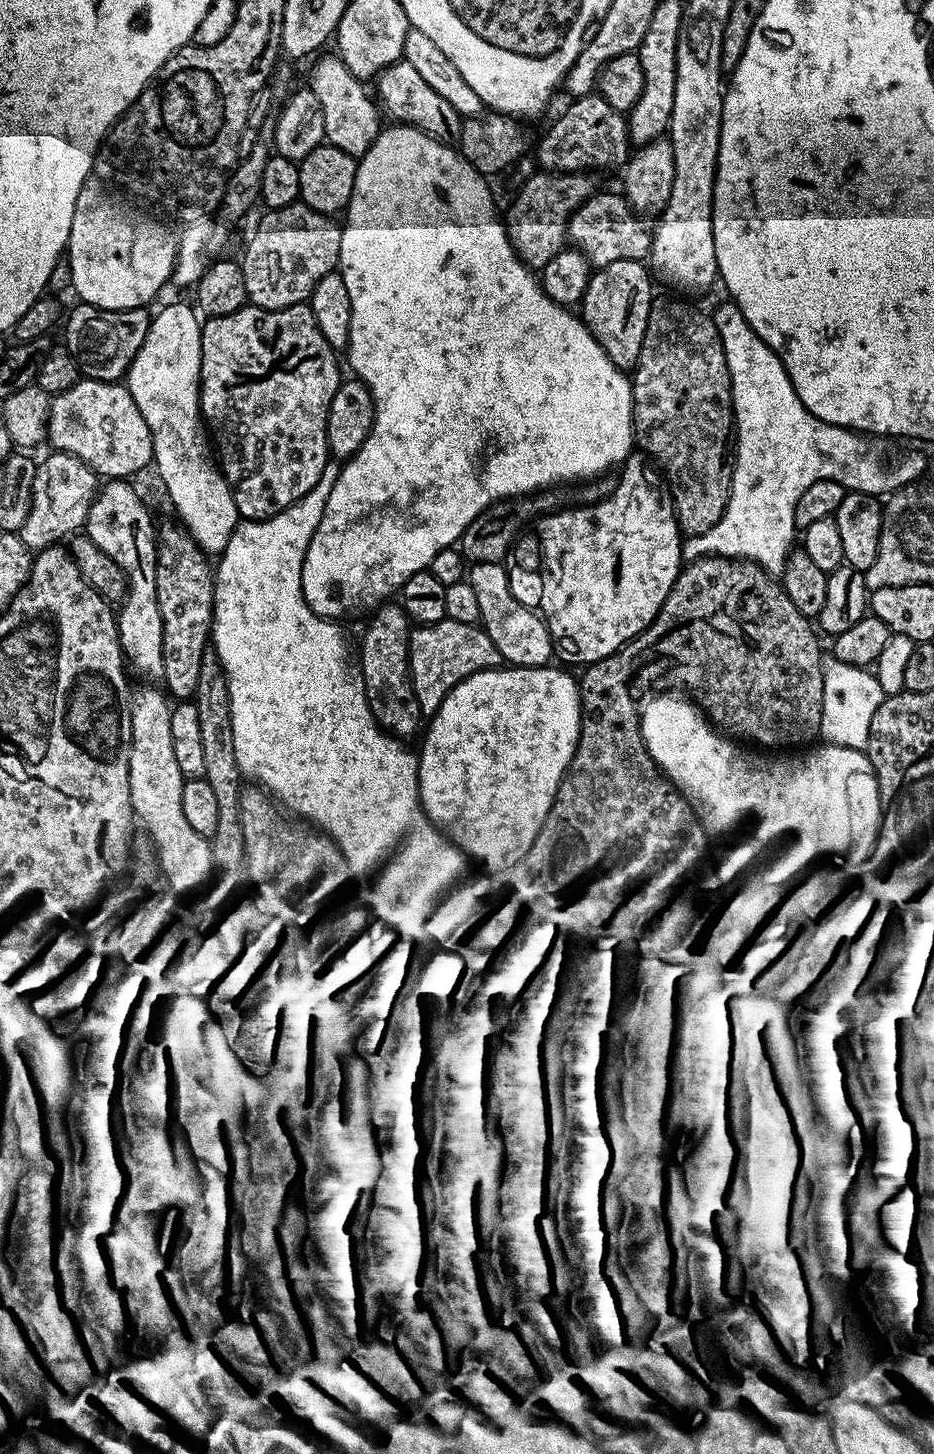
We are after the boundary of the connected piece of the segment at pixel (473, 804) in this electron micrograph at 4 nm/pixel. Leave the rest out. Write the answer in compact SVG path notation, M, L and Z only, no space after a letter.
M501 666L491 668L485 672L474 674L454 690L438 706L436 715L427 721L428 733L424 736L424 745L418 748L418 759L420 762L420 801L424 807L424 812L431 818L433 824L448 837L452 843L460 847L464 855L473 861L481 860L487 871L507 873L534 846L534 838L538 838L538 830L542 822L546 822L546 814L552 805L552 799L556 797L558 786L562 782L565 770L572 761L572 755L576 753L576 743L580 737L580 689L578 687L577 677L571 676L563 667L552 668L545 666L542 668L518 668L515 666Z

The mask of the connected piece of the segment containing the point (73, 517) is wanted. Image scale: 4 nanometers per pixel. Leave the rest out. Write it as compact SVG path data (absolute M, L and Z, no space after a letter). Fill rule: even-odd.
M53 451L51 455L37 463L28 515L18 533L29 550L59 545L63 536L68 538L79 533L87 525L90 506L96 500L98 477L95 470L69 452Z

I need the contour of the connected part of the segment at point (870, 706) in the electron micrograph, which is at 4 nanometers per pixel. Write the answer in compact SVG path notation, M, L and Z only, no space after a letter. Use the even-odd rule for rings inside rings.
M834 658L825 659L823 665L824 697L820 736L827 743L837 744L843 748L867 749L870 718L874 718L874 710L878 710L885 697L882 686L869 669L850 666Z

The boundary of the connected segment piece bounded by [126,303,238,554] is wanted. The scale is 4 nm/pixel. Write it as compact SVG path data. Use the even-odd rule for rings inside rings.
M168 304L157 316L155 313L151 317L142 350L138 350L128 368L126 387L138 410L142 410L146 426L150 426L152 431L154 468L160 471L160 480L180 515L179 523L187 528L205 553L219 554L230 542L238 523L238 513L232 487L214 459L213 449L202 427L202 320L197 309L188 304Z

